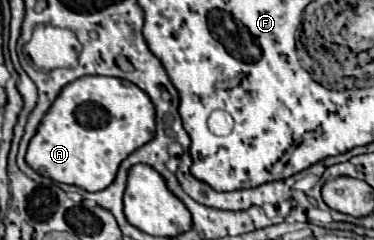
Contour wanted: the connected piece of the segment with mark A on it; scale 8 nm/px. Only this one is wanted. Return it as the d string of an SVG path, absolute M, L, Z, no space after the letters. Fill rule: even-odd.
M87 75L69 83L55 99L25 159L31 169L57 183L101 191L113 183L119 165L153 137L155 107L145 91L117 77Z

